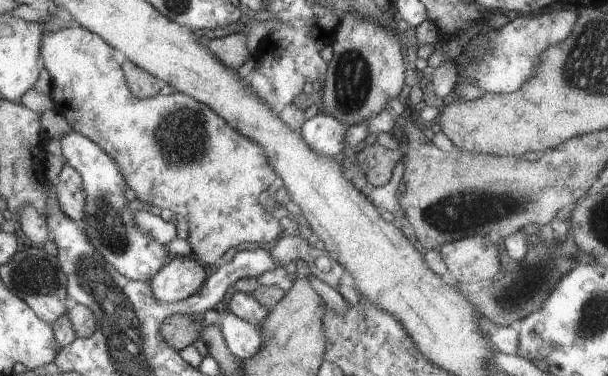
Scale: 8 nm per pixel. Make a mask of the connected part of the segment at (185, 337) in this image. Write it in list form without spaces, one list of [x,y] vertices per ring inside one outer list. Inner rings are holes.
[[[195,311],[166,317],[160,325],[162,339],[179,352],[202,335],[204,314],[203,311]]]

